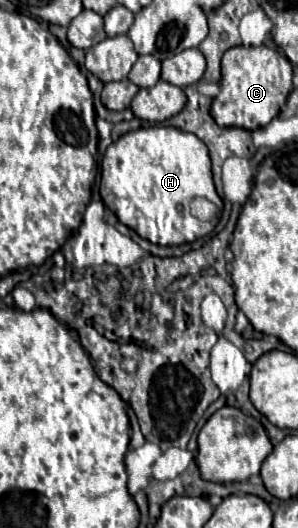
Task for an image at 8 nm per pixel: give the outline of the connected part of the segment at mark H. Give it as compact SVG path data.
M141 127L121 135L111 143L101 162L100 195L104 205L111 209L117 219L133 229L141 239L151 241L161 247L177 247L183 243L193 243L215 229L215 223L203 223L189 213L189 203L193 197L207 197L215 205L223 205L221 197L215 191L211 175L211 157L207 145L199 141L193 133L175 129L175 127Z

